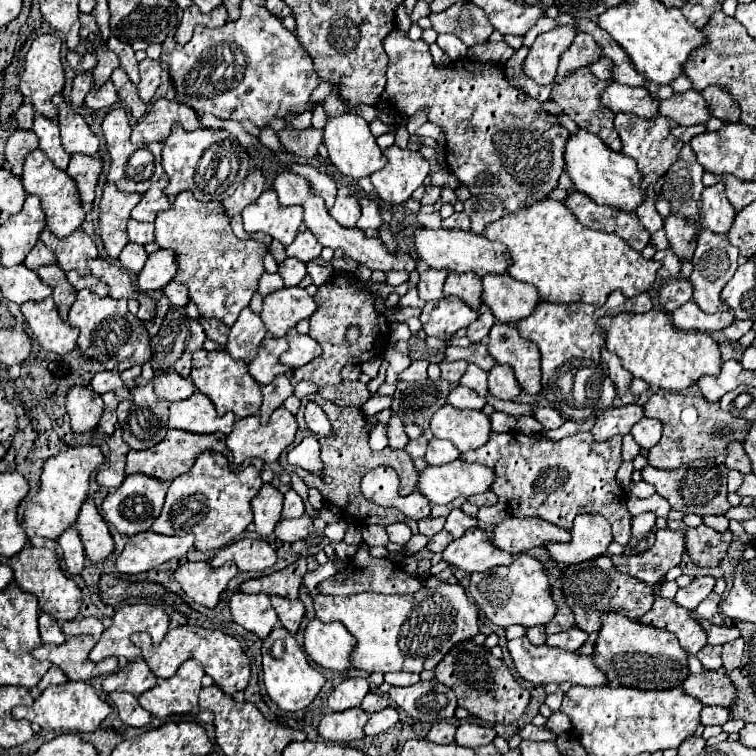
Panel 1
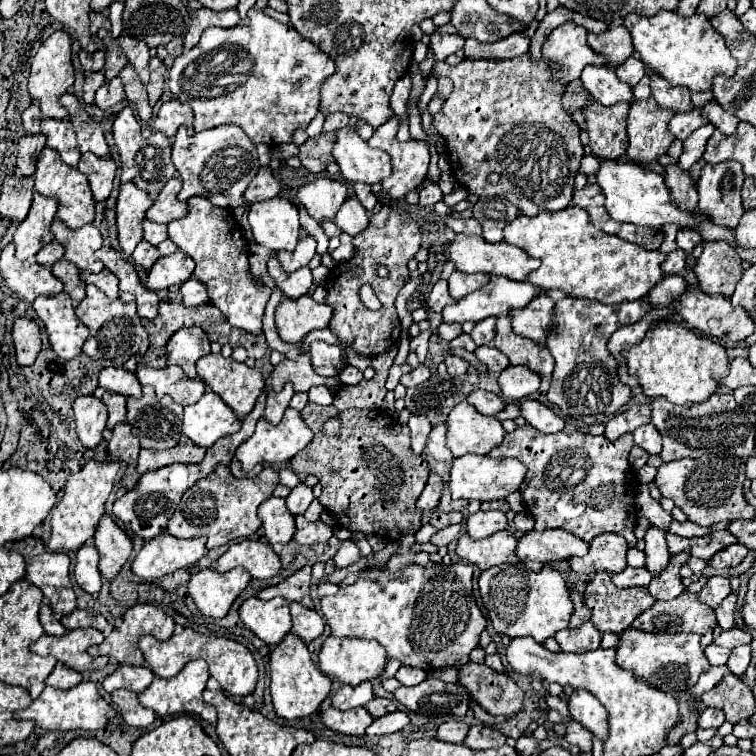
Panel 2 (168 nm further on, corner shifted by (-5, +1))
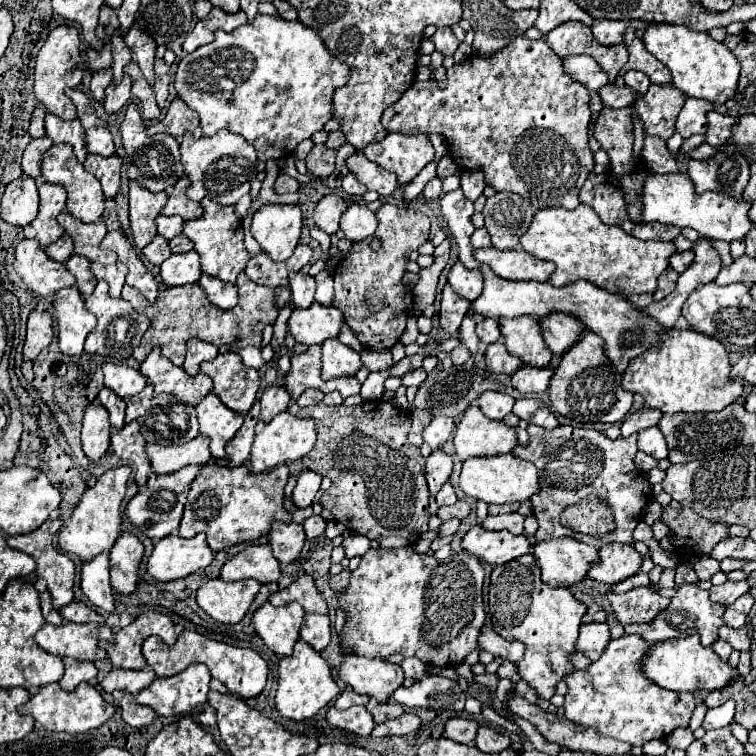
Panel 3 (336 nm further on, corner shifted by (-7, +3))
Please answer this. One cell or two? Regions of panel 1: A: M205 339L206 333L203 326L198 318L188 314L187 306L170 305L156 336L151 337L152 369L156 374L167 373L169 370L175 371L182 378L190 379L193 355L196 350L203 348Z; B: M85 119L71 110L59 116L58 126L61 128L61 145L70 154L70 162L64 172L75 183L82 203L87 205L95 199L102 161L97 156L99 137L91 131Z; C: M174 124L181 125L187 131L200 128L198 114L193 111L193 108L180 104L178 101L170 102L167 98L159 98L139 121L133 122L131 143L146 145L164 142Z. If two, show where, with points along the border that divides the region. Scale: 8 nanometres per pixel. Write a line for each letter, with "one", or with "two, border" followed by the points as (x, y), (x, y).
A: one
B: two, border (70, 155), (80, 152), (96, 156)
C: one

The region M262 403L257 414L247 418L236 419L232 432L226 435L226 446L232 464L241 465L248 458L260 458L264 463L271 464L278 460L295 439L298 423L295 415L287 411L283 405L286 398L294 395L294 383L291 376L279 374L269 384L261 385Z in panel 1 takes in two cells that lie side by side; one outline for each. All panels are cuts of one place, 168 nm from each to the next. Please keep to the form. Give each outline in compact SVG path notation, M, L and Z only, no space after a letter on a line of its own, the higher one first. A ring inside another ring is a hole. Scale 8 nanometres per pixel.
M279 374L269 384L261 385L262 403L257 415L263 425L268 422L273 411L283 405L286 398L294 395L291 376Z
M282 405L273 411L265 425L261 423L257 414L247 416L247 418L236 419L232 432L226 435L226 446L232 464L241 465L248 458L260 458L267 464L275 462L283 450L294 441L297 430L298 423L296 422L295 415L287 411Z

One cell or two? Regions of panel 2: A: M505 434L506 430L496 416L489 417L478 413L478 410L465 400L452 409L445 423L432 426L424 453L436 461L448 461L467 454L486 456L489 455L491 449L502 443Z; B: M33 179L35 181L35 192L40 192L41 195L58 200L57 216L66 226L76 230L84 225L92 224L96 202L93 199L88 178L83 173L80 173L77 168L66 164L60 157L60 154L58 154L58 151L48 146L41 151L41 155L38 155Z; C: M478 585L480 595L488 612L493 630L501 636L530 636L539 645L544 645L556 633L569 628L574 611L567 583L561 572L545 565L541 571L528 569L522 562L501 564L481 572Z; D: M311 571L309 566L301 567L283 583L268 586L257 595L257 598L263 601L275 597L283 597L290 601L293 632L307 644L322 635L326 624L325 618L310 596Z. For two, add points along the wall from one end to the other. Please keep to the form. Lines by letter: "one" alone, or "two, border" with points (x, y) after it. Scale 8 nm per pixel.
A: two, border (445, 423), (445, 443), (453, 457)
B: one
C: one
D: two, border (291, 602), (299, 602), (307, 608), (316, 609)

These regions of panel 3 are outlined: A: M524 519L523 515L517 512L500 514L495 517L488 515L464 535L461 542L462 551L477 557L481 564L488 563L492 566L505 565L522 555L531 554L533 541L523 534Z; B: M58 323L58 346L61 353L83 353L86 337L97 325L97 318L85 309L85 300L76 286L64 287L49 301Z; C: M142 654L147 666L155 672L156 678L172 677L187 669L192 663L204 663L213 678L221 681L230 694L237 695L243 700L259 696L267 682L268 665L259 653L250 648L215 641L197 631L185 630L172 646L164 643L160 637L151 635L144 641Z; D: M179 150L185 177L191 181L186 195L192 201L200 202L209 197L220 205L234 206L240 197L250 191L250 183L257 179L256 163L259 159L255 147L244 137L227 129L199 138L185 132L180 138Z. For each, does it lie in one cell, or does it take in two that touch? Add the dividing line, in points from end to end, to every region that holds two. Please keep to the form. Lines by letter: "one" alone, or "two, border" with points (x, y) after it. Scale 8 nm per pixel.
A: two, border (481, 523), (488, 530), (504, 529), (514, 534), (522, 534)
B: one
C: one
D: one

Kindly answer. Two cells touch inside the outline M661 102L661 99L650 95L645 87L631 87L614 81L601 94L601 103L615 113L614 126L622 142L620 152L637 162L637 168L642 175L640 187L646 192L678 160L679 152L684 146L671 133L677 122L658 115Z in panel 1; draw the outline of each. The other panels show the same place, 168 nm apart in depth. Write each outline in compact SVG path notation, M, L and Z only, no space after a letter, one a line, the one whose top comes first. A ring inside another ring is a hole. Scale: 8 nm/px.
M612 81L602 91L601 103L614 113L629 113L640 118L654 118L662 100L650 95L645 87L631 87Z
M615 113L614 126L622 142L621 154L629 156L637 162L637 168L641 173L640 187L647 192L652 185L672 167L678 160L679 152L684 143L672 136L671 129L676 128L677 122L663 115L655 115L654 118L640 118L629 113Z

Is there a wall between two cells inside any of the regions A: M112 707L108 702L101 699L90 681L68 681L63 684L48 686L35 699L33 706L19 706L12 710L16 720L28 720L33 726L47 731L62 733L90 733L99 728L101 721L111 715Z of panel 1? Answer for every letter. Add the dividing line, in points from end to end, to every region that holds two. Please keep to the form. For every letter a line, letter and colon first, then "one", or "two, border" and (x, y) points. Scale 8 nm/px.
A: one

